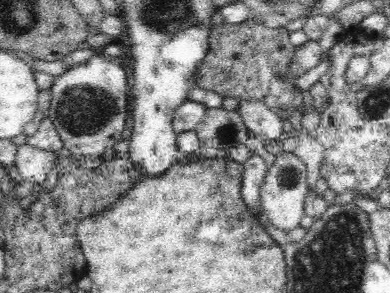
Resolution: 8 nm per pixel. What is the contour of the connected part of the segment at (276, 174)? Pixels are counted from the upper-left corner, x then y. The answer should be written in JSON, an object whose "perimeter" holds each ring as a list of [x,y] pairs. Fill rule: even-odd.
{"perimeter":[[[285,152],[276,155],[275,161],[271,163],[260,185],[260,209],[269,218],[277,229],[291,231],[301,227],[304,218],[304,203],[308,192],[306,178],[306,165],[294,152]]]}

